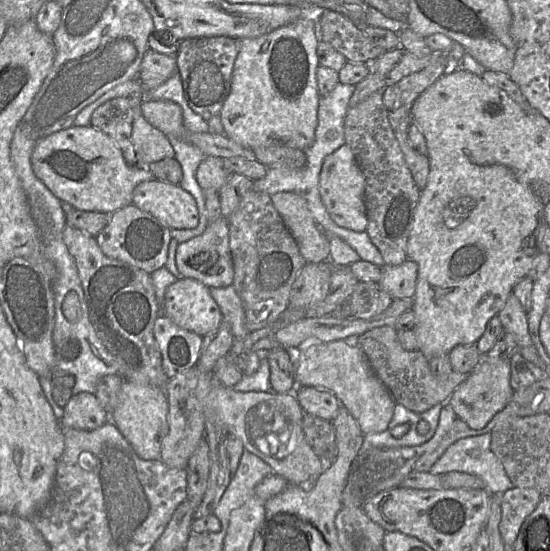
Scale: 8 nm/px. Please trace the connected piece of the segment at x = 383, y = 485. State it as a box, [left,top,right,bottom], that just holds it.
[341,404,457,507]

